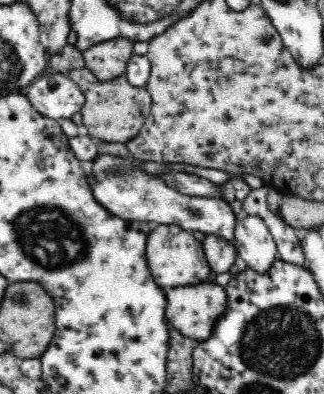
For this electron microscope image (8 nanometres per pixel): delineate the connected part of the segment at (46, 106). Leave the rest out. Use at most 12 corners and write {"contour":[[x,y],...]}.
{"contour":[[46,71],[26,97],[40,114],[71,119],[85,104],[66,73]]}

